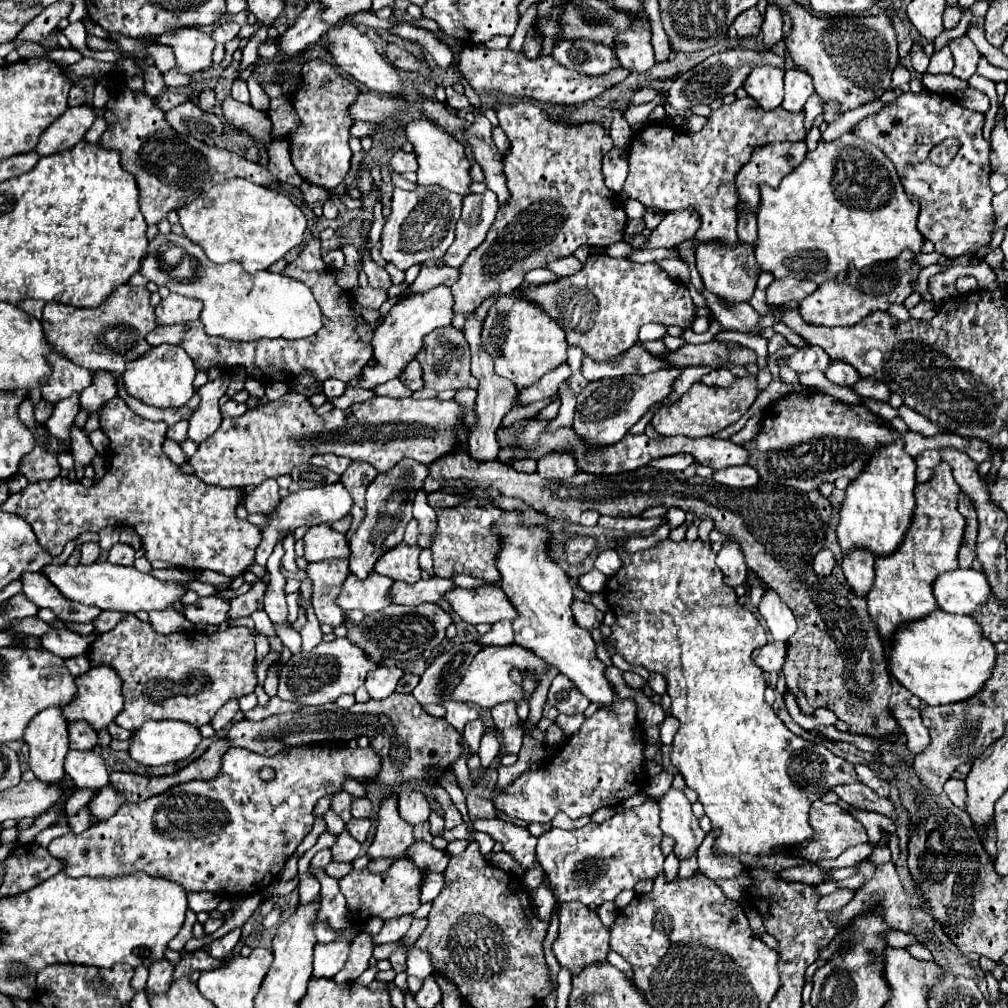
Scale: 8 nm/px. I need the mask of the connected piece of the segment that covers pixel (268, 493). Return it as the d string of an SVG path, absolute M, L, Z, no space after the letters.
M265 480L263 484L259 484L257 488L253 488L247 498L245 498L245 506L247 512L263 512L263 514L271 514L275 512L277 504L279 504L281 496L279 496L279 486L275 480Z

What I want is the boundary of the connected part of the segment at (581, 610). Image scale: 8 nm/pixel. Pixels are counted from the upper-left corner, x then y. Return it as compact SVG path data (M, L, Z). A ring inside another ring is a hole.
M573 602L573 616L575 622L585 628L585 630L593 630L593 628L601 628L603 624L603 612L597 610L593 604L589 602Z

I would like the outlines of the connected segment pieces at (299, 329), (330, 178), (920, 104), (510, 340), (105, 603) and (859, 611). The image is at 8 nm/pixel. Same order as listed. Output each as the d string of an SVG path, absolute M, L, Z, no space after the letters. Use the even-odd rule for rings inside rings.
M173 232L157 234L149 244L141 274L157 286L167 286L171 292L201 300L205 304L201 322L211 336L239 342L257 338L297 340L313 336L323 324L321 308L303 282L271 270L261 270L253 276L245 272L239 262L215 264L205 256L201 246L187 236L177 236Z
M311 60L303 64L301 86L289 96L299 116L299 126L287 134L291 162L303 180L327 190L335 190L345 180L351 168L349 130L353 126L353 118L349 116L349 106L359 94L361 90L347 78L339 76L333 64L325 60Z
M923 90L919 94L915 94L915 92L899 94L897 100L885 104L877 114L863 118L859 124L855 124L849 130L851 134L881 148L881 152L895 164L907 196L921 204L919 222L917 222L919 232L935 244L935 250L939 254L945 254L951 258L963 256L967 252L975 254L975 252L987 248L993 238L993 226L995 226L995 216L993 216L993 206L991 206L993 190L989 188L991 146L983 138L983 122L985 122L985 114L963 108L955 96L941 96L941 94ZM945 138L957 138L961 142L961 146L959 146L959 152L955 154L955 158L951 160L951 164L947 168L939 168L927 160L927 154L937 142L941 142Z
M517 292L499 294L485 316L481 340L485 352L495 362L495 372L509 378L517 388L535 384L543 374L555 370L567 360L565 330L553 318L549 318L549 314L539 304Z
M95 562L89 566L47 566L45 576L61 590L63 596L69 600L87 604L87 606L97 606L101 610L117 610L117 612L129 612L135 614L139 610L151 612L151 610L173 610L175 602L181 602L185 596L187 588L173 584L173 582L161 582L153 578L151 574L143 574L135 570L133 566L115 566L109 562Z
M465 446L455 448L453 452L437 458L433 464L429 464L429 474L423 482L423 488L431 494L445 486L465 486L465 488L495 488L503 496L515 496L525 500L535 510L545 512L549 518L561 518L569 522L577 522L579 514L583 510L597 510L599 514L609 516L637 516L643 510L651 506L665 506L665 508L681 508L685 512L693 512L697 518L709 516L715 522L715 530L731 538L741 546L741 552L745 556L745 562L749 570L753 570L771 590L775 590L781 600L791 608L791 612L797 618L797 632L789 640L787 658L783 664L783 674L787 680L787 688L795 694L801 712L811 714L815 708L829 708L837 714L839 720L843 720L849 726L851 734L867 734L875 738L885 738L891 732L897 732L897 720L889 714L887 704L891 696L891 676L887 670L887 658L883 650L883 640L869 620L867 602L853 596L849 588L845 588L835 576L817 578L813 576L811 562L815 554L823 548L825 532L829 528L831 520L831 504L829 500L819 492L803 492L781 484L769 484L761 482L753 488L735 490L727 488L715 480L699 478L699 480L687 480L681 476L681 472L671 470L657 470L653 466L643 466L633 472L623 474L589 474L589 472L577 472L569 480L545 480L537 472L523 474L515 472L511 466L501 464L497 460L491 462L477 462L469 456L469 450Z

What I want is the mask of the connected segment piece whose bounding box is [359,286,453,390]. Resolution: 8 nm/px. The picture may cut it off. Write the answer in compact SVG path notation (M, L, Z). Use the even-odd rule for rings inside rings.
M437 286L427 292L417 292L403 302L397 302L389 314L385 316L385 322L375 330L373 334L373 352L377 366L365 366L361 372L361 388L375 388L377 384L383 384L391 378L397 378L405 364L415 358L415 354L421 350L423 336L433 332L435 328L449 326L453 318L453 292L449 286Z

